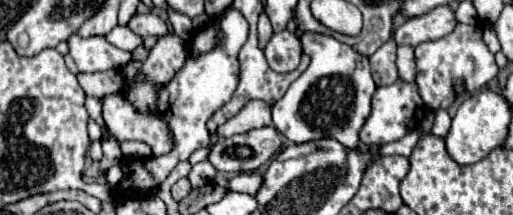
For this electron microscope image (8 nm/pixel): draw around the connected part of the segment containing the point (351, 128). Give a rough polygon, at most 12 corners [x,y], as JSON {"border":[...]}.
{"border":[[319,33],[309,67],[273,107],[293,143],[357,147],[369,61]]}

